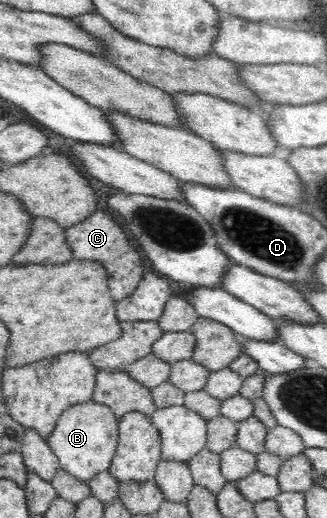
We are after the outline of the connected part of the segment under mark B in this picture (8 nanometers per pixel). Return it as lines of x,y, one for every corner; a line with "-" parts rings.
92,400
78,403
60,415
47,443
58,457
62,469
80,480
89,481
99,472
108,470
111,465
119,440
118,422
108,405

